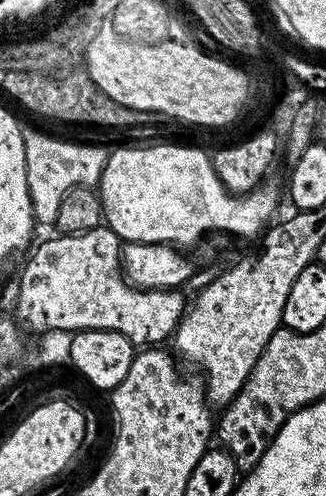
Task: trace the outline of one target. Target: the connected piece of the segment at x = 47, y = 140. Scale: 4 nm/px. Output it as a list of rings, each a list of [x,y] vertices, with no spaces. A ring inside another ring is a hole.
[[[31,128],[25,130],[25,155],[27,156],[27,188],[33,205],[33,221],[38,227],[56,227],[59,204],[63,196],[75,186],[96,187],[101,180],[110,151],[101,146],[84,146],[81,142],[64,142],[49,134],[40,134]]]

